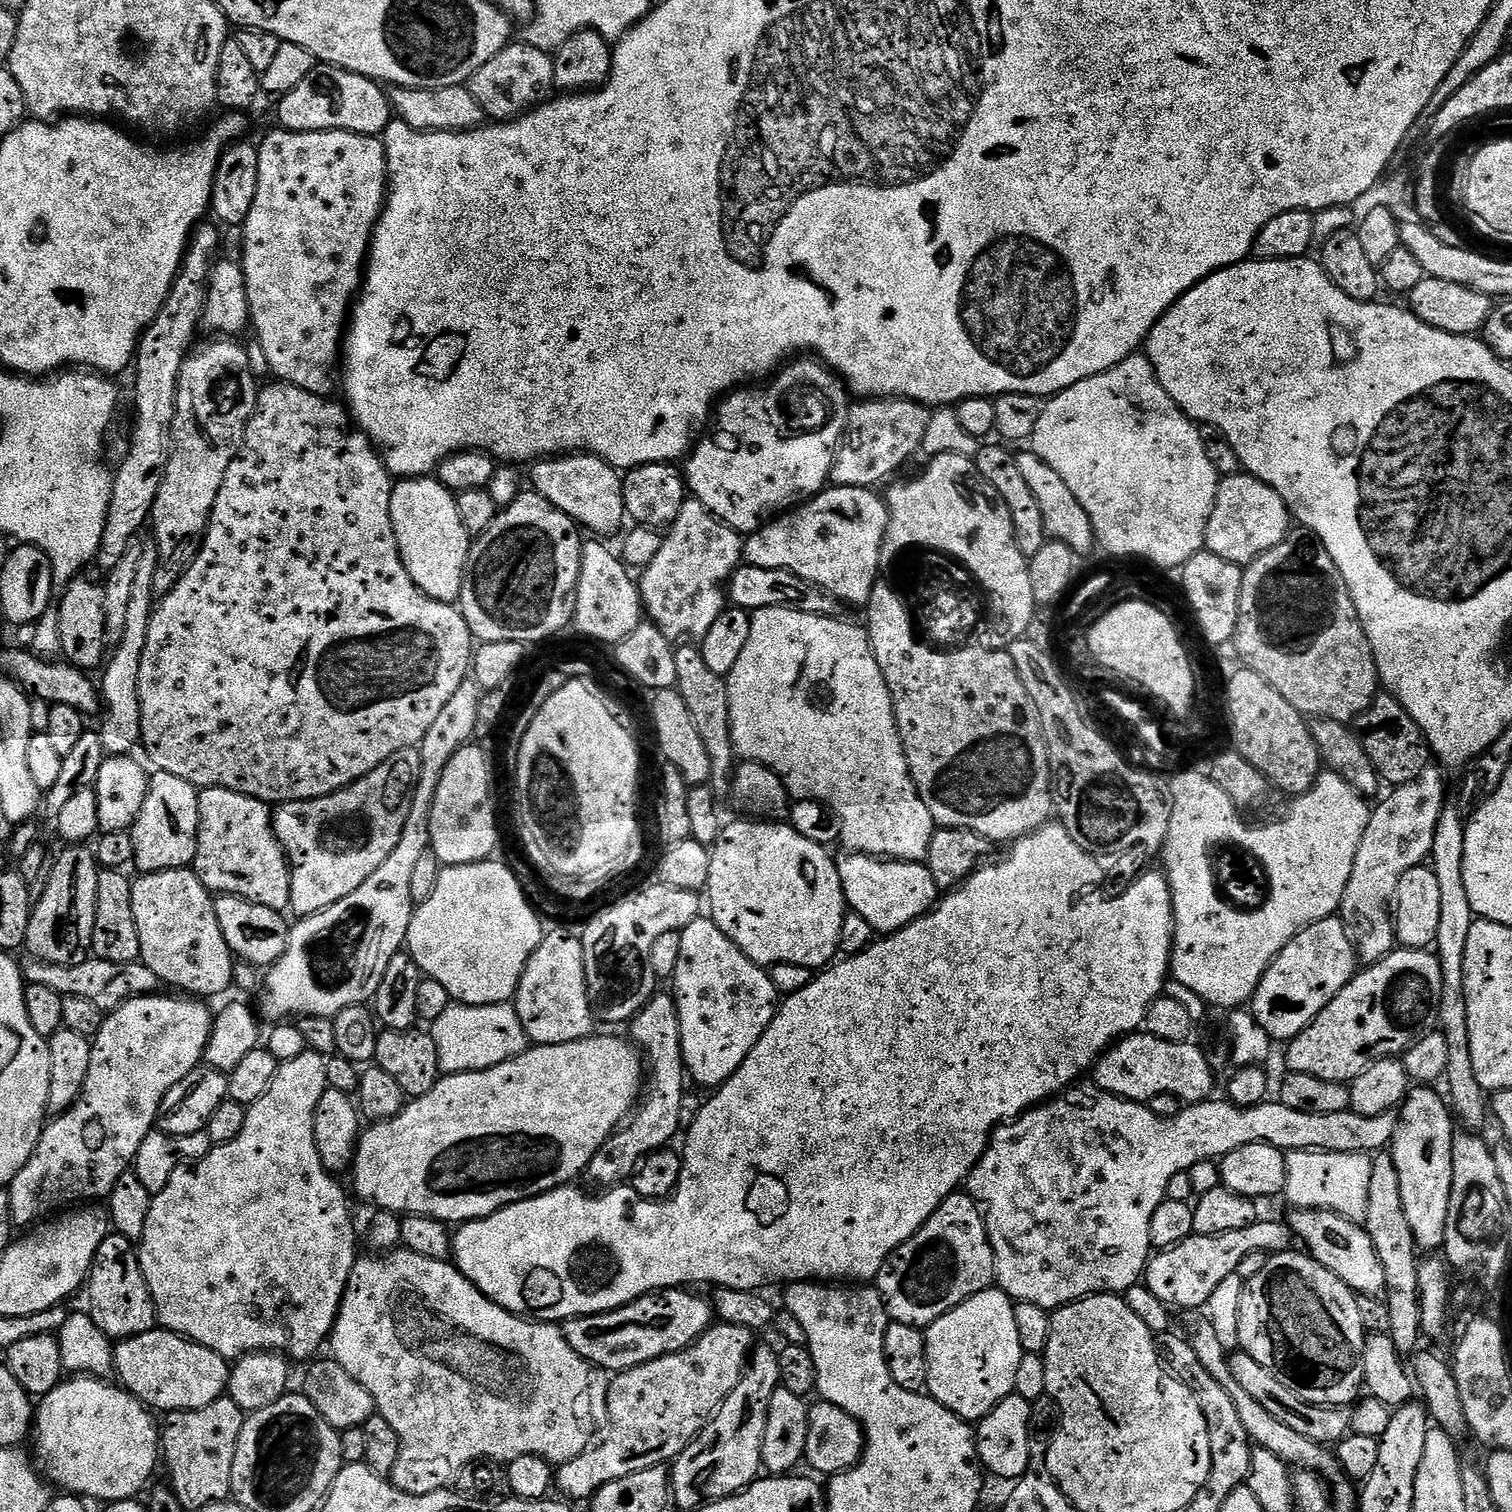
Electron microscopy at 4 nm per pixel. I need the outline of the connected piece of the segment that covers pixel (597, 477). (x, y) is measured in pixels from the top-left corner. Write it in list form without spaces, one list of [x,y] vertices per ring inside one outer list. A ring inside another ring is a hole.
[[[569,454],[535,461],[530,471],[530,484],[535,492],[546,498],[550,506],[562,510],[581,529],[589,528],[593,537],[609,538],[625,527],[624,481],[611,464],[591,454]]]

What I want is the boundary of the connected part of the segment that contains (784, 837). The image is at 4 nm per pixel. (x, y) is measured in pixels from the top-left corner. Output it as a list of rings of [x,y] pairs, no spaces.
[[[736,818],[733,824],[725,823],[721,827],[720,837],[710,851],[706,908],[722,934],[734,941],[742,954],[761,966],[792,963],[813,970],[823,970],[837,959],[840,952],[838,934],[842,934],[846,901],[836,860],[825,845],[802,838],[788,822]]]

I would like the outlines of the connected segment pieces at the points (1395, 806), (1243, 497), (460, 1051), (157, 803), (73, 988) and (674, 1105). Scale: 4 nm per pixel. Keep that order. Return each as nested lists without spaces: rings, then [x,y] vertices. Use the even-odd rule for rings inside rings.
[[[1429,766],[1414,782],[1395,785],[1389,791],[1392,793],[1377,808],[1375,805],[1371,809],[1366,834],[1362,834],[1362,842],[1358,842],[1354,870],[1350,870],[1350,882],[1346,882],[1346,894],[1342,894],[1338,913],[1356,947],[1357,957],[1365,965],[1376,964],[1397,947],[1390,905],[1395,901],[1402,874],[1421,867],[1431,857],[1438,818],[1446,806],[1443,774],[1439,767]]]
[[[1247,474],[1226,476],[1221,479],[1216,491],[1214,510],[1204,539],[1205,549],[1226,562],[1247,566],[1266,550],[1278,546],[1290,535],[1294,521],[1286,502],[1266,482]]]
[[[511,1003],[448,1005],[448,1009],[436,1020],[431,1021],[430,1031],[434,1046],[438,1046],[438,1062],[444,1074],[453,1072],[485,1072],[515,1056],[521,1056],[529,1047],[530,1041],[515,1007]]]
[[[157,771],[151,777],[148,797],[138,814],[136,821],[130,829],[134,842],[134,864],[140,867],[141,873],[161,872],[162,870],[174,870],[186,868],[191,865],[196,856],[196,843],[198,842],[198,826],[200,815],[198,814],[198,798],[200,792],[186,778],[174,778],[174,774],[166,774]]]
[[[89,958],[74,966],[47,964],[45,960],[25,959],[22,964],[22,975],[28,984],[46,986],[49,990],[58,990],[60,996],[77,996],[94,1002],[105,1014],[122,1006],[131,996],[151,996],[161,987],[160,979],[142,963],[119,964]]]
[[[661,994],[653,995],[652,999],[647,1000],[644,1003],[644,1009],[639,1012],[637,1016],[632,1017],[630,1023],[627,1025],[628,1032],[627,1035],[630,1037],[633,1044],[637,1045],[644,1057],[644,1063],[646,1065],[646,1083],[642,1089],[643,1099],[637,1103],[634,1111],[629,1115],[626,1123],[619,1130],[613,1132],[612,1137],[610,1137],[604,1144],[601,1146],[599,1152],[597,1152],[596,1157],[592,1160],[591,1164],[588,1165],[586,1169],[586,1176],[589,1176],[592,1180],[597,1180],[598,1183],[604,1184],[600,1186],[608,1185],[623,1185],[625,1182],[631,1181],[632,1175],[636,1172],[636,1167],[644,1161],[645,1156],[649,1156],[651,1152],[656,1152],[660,1148],[669,1147],[673,1142],[672,1139],[676,1135],[679,1137],[682,1132],[682,1125],[685,1123],[684,1120],[684,1080],[686,1084],[686,1069],[684,1067],[684,1051],[682,1050],[682,1042],[680,1041],[680,1019],[678,1018],[678,1006],[676,1005],[676,997],[671,994],[665,994],[665,996],[660,996]]]

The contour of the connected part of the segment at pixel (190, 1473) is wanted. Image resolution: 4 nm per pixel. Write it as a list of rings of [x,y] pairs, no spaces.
[[[225,1394],[198,1410],[170,1412],[163,1417],[162,1464],[168,1467],[172,1493],[186,1510],[203,1510],[211,1504],[223,1504],[232,1496],[234,1454],[246,1414]]]

